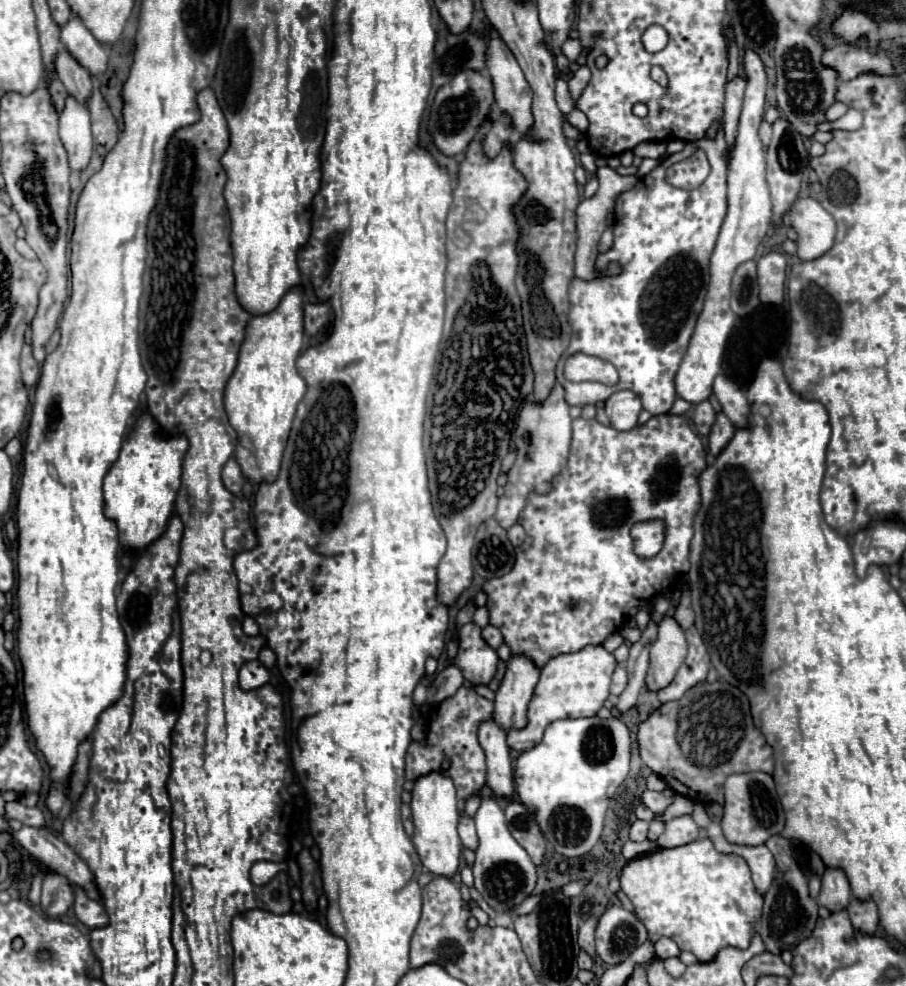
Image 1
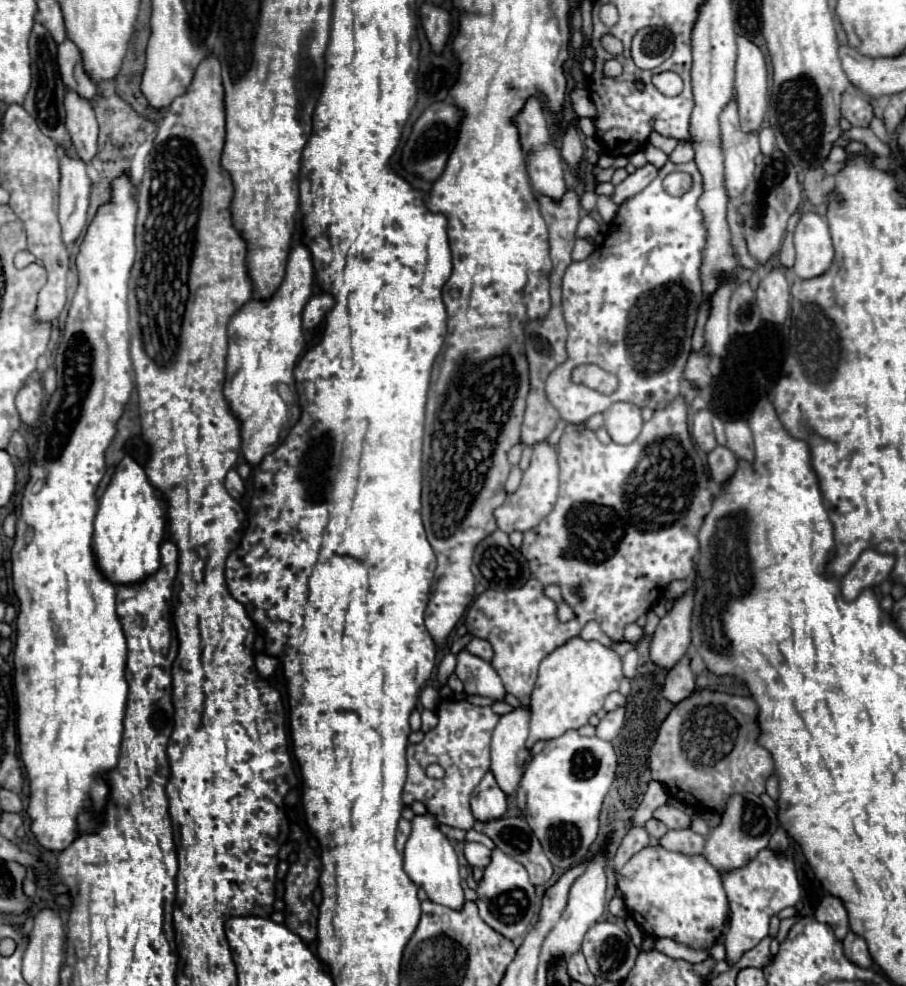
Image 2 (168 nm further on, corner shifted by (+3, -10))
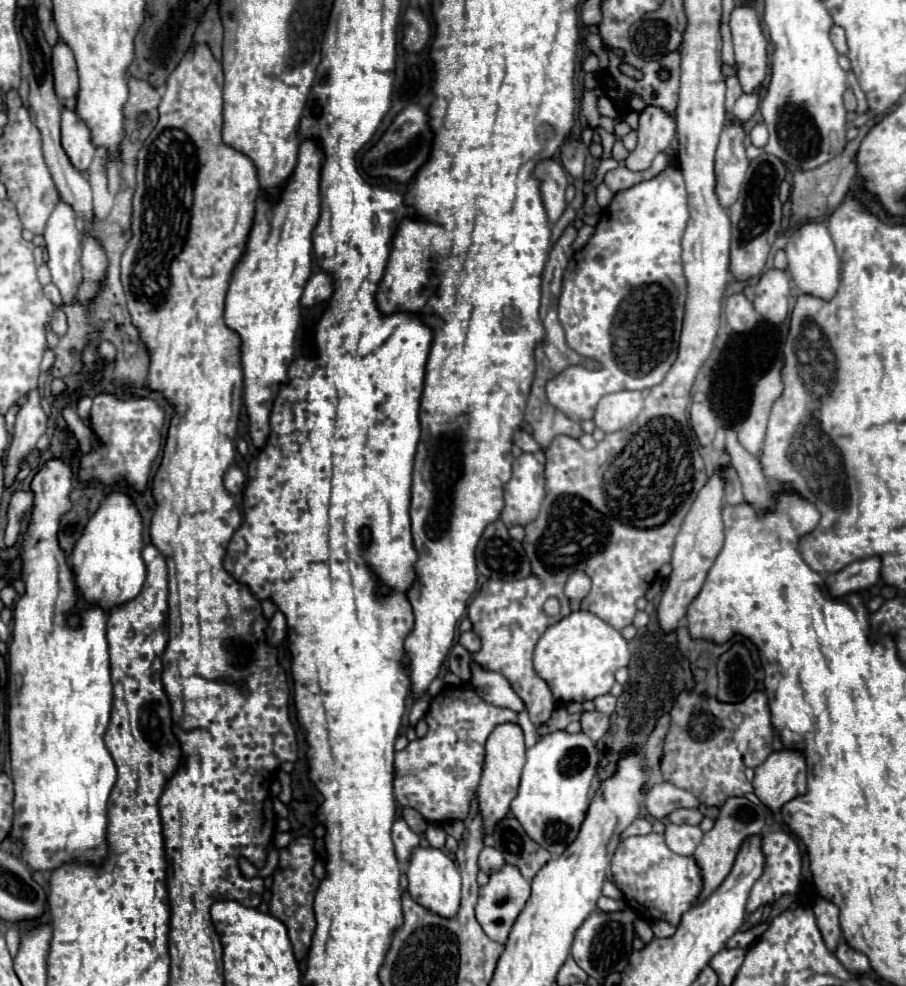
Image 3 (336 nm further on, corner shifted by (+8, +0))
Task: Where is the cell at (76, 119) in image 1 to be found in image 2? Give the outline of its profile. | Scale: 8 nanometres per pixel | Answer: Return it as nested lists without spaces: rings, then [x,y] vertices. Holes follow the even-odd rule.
[[[58,147],[60,157],[60,209],[58,219],[62,227],[62,243],[74,243],[86,229],[86,213],[90,203],[90,179],[82,159],[68,157]]]

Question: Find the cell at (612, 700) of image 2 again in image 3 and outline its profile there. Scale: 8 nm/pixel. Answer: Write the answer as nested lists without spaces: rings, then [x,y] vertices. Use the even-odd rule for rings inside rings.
[[[601,695],[601,697],[597,697],[595,701],[595,709],[597,711],[601,711],[601,713],[613,713],[613,709],[615,709],[615,705],[617,705],[617,697],[613,697],[613,695]]]

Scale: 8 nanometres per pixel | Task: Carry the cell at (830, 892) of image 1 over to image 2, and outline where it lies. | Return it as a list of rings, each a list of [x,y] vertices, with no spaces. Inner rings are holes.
[[[826,895],[816,909],[816,919],[820,923],[830,925],[838,941],[842,941],[846,937],[846,933],[848,933],[848,913],[846,913],[846,909],[844,909],[844,905],[838,897]]]

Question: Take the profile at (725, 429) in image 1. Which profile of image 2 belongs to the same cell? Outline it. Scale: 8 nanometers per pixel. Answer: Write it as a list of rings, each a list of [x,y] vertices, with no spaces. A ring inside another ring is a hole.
[[[716,447],[714,451],[708,453],[708,465],[710,465],[712,479],[720,487],[724,487],[724,483],[734,475],[734,471],[738,467],[738,459],[734,457],[734,453],[728,447]]]

